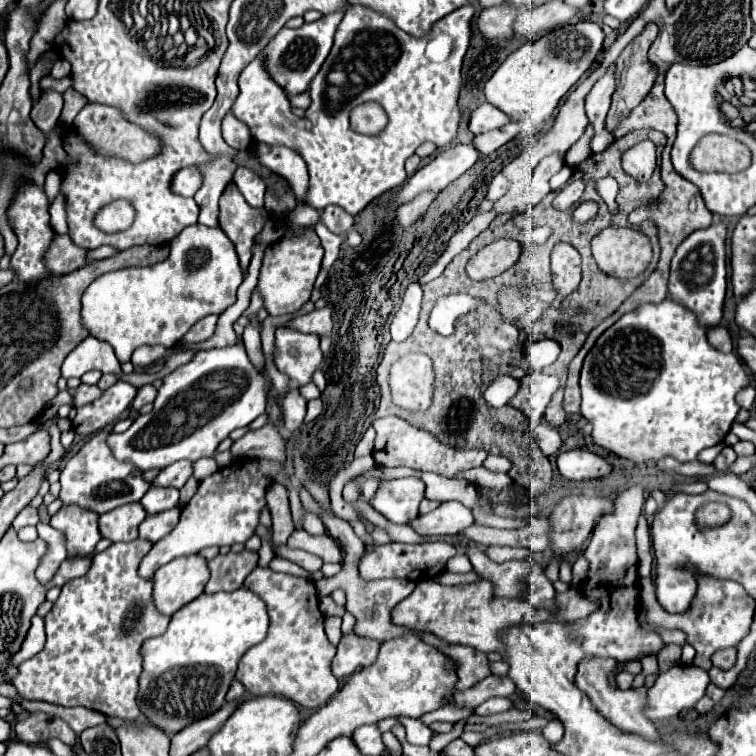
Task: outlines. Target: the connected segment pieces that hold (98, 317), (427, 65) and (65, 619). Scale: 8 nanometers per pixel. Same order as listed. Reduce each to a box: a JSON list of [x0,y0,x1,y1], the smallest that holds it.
[[82,225,242,363],[232,5,476,215],[12,539,170,719]]

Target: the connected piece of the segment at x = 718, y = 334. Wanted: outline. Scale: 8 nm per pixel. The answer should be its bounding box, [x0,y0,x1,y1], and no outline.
[708,325,732,351]

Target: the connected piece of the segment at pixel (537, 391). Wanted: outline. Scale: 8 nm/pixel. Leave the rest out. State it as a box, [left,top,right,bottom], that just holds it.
[518,371,560,419]

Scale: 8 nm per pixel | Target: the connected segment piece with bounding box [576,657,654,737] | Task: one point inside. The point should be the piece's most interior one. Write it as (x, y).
(627, 709)

